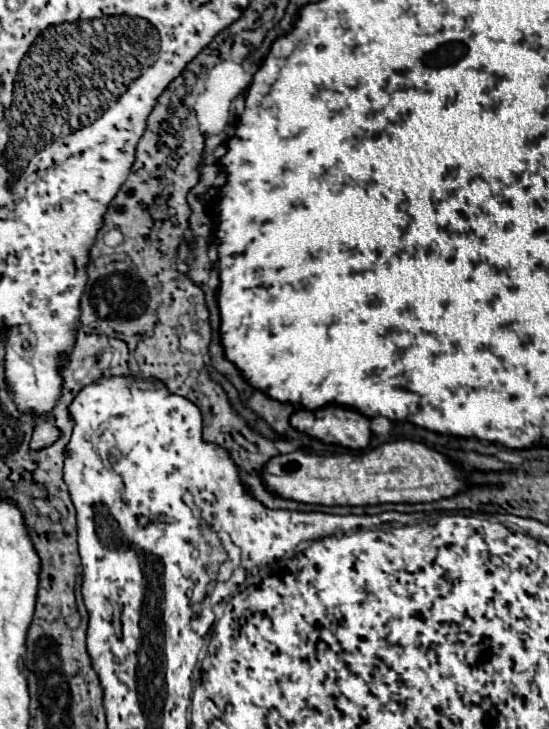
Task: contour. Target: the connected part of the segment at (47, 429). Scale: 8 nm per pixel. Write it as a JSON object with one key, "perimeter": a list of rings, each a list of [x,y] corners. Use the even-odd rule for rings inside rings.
{"perimeter":[[[47,417],[47,419],[41,419],[41,421],[37,423],[35,433],[33,433],[33,439],[31,439],[31,449],[43,449],[43,447],[51,445],[51,443],[57,439],[59,431],[53,427],[51,421],[53,421],[53,419]]]}

